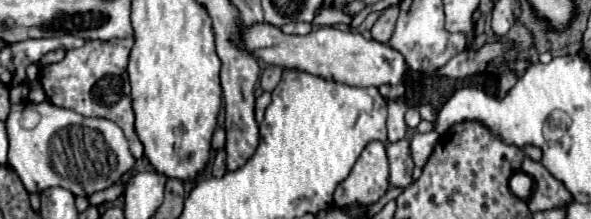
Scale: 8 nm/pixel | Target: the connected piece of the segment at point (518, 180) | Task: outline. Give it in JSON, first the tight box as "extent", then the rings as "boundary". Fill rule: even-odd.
{"extent":[510,171,530,201],"boundary":[[[518,171],[518,175],[514,175],[514,179],[510,179],[510,189],[514,191],[514,195],[518,195],[520,199],[526,201],[526,195],[530,195],[530,179],[526,179],[526,173]]]}

